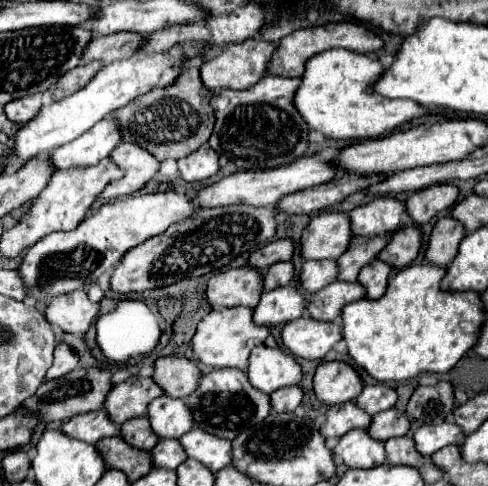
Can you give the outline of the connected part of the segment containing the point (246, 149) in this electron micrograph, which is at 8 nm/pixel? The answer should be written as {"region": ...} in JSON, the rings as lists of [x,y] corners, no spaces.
{"region":[[[264,74],[248,90],[224,88],[218,94],[214,94],[210,104],[214,108],[216,122],[214,122],[212,136],[208,138],[208,146],[216,150],[220,156],[234,162],[238,168],[264,170],[264,168],[278,168],[278,166],[296,162],[306,152],[306,146],[308,146],[308,124],[304,124],[304,120],[300,120],[300,114],[296,114],[296,108],[292,108],[292,96],[298,84],[300,84],[298,78],[280,78],[280,76]]]}

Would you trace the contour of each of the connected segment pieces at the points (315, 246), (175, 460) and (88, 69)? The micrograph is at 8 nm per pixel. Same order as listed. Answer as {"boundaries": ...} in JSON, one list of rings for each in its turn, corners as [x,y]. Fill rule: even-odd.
{"boundaries":[[[[322,212],[302,234],[302,258],[304,260],[336,260],[342,256],[352,240],[348,212]]],[[[160,440],[152,450],[152,456],[154,456],[154,466],[170,470],[176,470],[188,458],[180,440]]],[[[92,62],[92,64],[80,64],[80,66],[72,68],[64,76],[60,76],[60,80],[56,82],[56,88],[52,92],[52,98],[54,100],[60,100],[60,98],[70,96],[72,92],[84,88],[84,84],[88,84],[88,80],[92,80],[92,76],[96,76],[96,72],[98,72],[100,66],[102,64]]]]}

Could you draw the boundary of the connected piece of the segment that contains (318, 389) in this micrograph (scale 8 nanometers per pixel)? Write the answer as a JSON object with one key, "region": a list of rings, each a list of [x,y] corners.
{"region":[[[322,362],[314,376],[314,392],[326,404],[350,402],[362,392],[360,374],[346,362]]]}

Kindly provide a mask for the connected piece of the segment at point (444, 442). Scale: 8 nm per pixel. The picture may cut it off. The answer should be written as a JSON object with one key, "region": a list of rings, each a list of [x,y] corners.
{"region":[[[436,422],[434,424],[424,424],[414,432],[416,448],[424,456],[432,456],[436,450],[450,446],[450,444],[462,444],[466,434],[458,428],[458,424],[450,422]]]}

